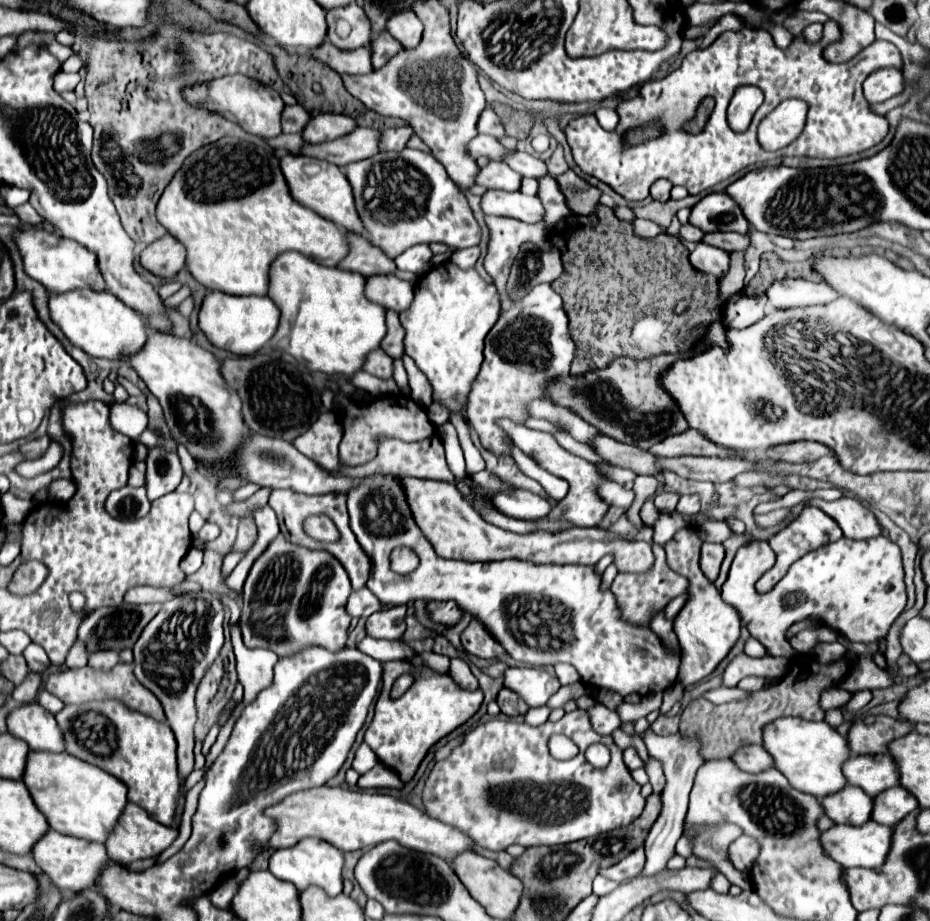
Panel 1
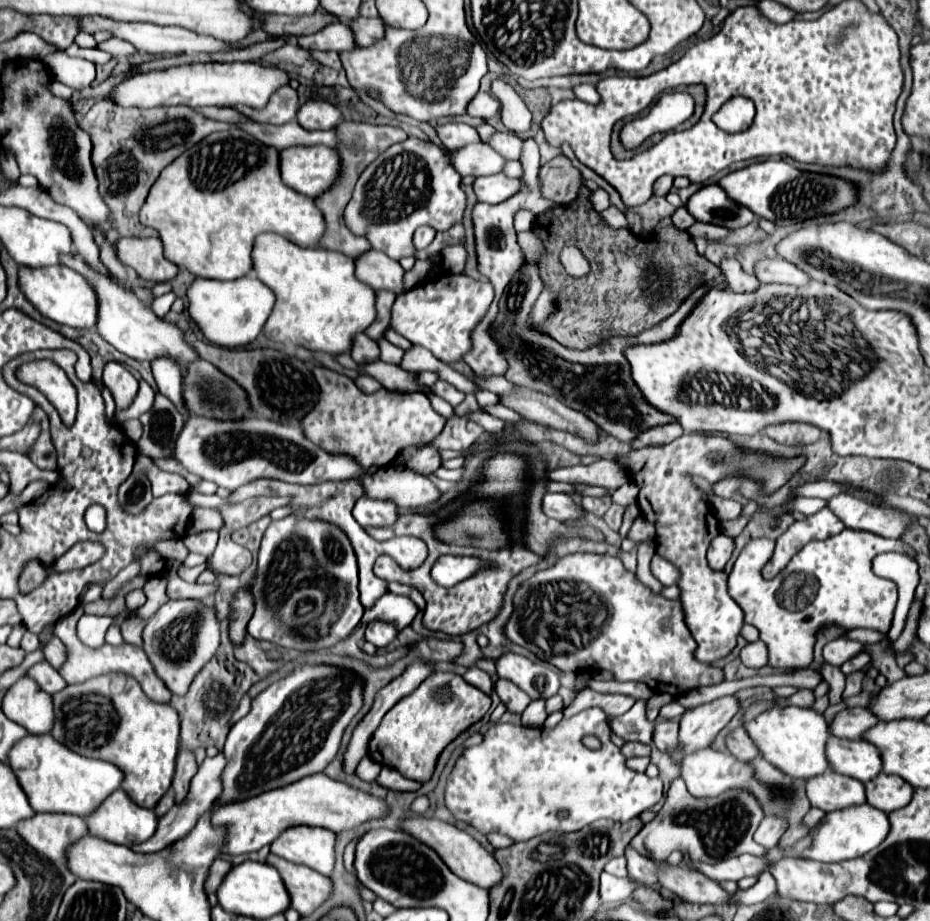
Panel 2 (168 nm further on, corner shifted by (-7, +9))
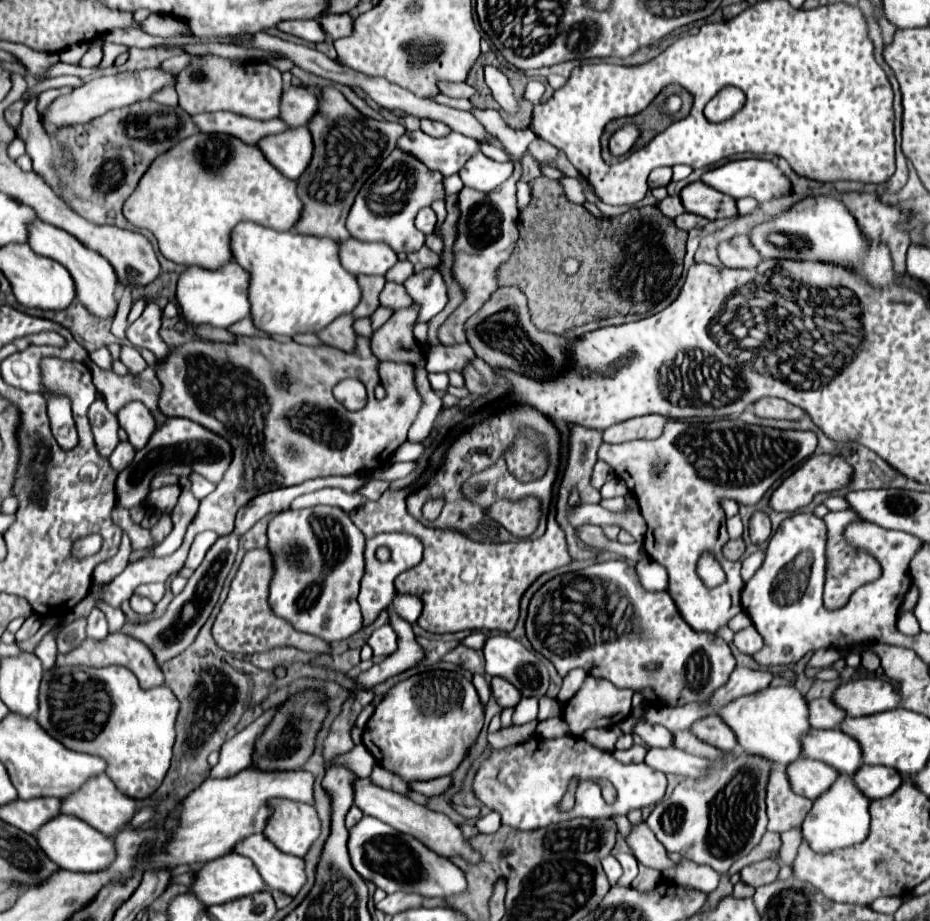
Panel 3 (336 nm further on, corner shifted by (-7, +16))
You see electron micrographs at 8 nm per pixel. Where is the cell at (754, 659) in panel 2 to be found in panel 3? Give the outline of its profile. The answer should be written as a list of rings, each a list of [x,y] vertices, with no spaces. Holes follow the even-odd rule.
[[[749,626],[749,628],[743,628],[735,634],[733,644],[743,654],[755,654],[763,646],[763,638],[759,636],[759,632],[753,626]]]

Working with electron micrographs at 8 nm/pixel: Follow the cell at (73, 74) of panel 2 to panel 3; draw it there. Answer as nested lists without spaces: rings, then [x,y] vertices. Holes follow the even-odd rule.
[[[101,40],[91,42],[91,48],[89,48],[89,50],[87,50],[87,54],[81,58],[79,66],[85,66],[85,68],[95,68],[95,66],[99,66],[101,58],[103,58],[103,42],[101,42]]]

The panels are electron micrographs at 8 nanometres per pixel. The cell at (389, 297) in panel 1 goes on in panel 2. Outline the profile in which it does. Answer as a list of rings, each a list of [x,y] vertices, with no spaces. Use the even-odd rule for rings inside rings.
[[[375,249],[367,251],[355,261],[355,265],[357,265],[355,275],[371,289],[393,291],[395,295],[401,295],[405,291],[405,285],[403,285],[405,269],[395,259],[389,259],[387,255],[383,255],[381,251],[375,251]]]

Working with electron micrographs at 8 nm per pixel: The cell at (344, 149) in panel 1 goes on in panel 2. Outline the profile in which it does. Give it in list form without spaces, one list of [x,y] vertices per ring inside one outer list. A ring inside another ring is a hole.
[[[297,121],[279,125],[279,127],[269,125],[269,123],[243,123],[239,127],[245,129],[249,135],[253,135],[255,139],[259,139],[261,143],[277,147],[279,151],[293,147],[293,145],[303,145],[303,147],[325,145],[331,149],[339,145],[337,133],[333,129],[331,131],[307,131]]]

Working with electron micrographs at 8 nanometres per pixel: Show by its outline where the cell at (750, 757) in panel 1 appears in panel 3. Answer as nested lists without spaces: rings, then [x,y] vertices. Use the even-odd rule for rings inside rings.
[[[705,716],[703,720],[697,720],[695,726],[691,726],[689,730],[695,732],[695,736],[699,736],[699,740],[703,740],[703,742],[719,748],[719,750],[727,752],[727,750],[735,750],[737,748],[735,734],[717,716]]]

